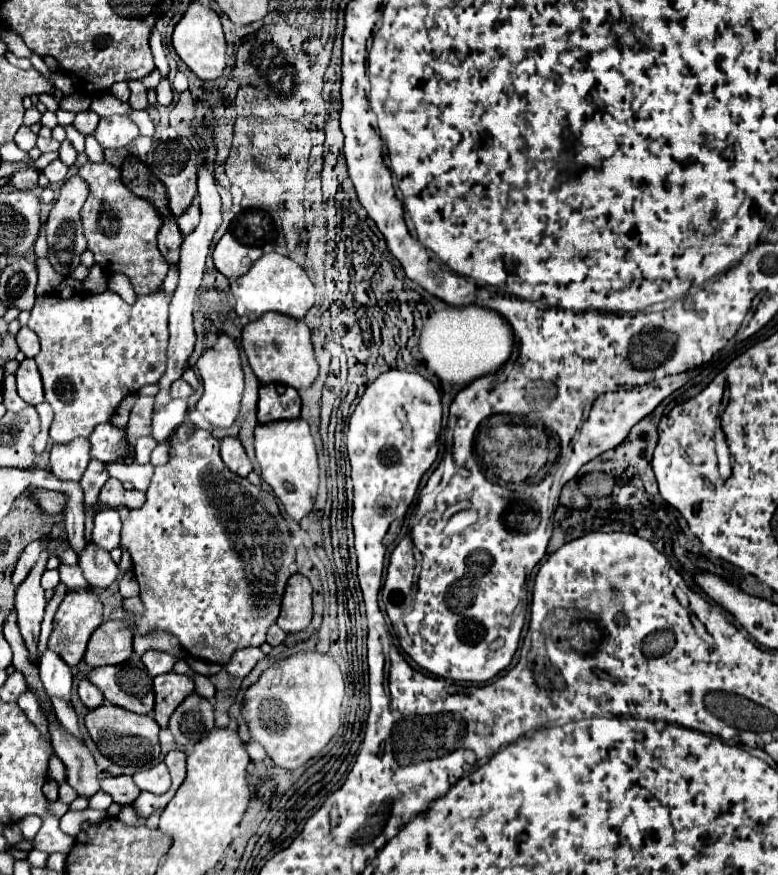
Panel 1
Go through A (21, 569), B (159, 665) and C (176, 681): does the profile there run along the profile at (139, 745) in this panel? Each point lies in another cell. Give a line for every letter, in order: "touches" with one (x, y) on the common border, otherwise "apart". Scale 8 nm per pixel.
A: apart
B: apart
C: touches (156, 722)

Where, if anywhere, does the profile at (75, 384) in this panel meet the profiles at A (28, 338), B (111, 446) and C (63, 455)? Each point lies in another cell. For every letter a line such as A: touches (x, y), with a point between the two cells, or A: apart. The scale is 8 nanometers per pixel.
A: touches (38, 339)
B: touches (97, 425)
C: touches (71, 440)

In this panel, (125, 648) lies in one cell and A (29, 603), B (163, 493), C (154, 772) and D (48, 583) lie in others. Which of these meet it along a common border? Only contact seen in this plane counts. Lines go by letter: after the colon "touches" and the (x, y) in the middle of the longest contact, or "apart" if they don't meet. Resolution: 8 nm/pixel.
A: apart
B: touches (130, 629)
C: apart
D: apart

